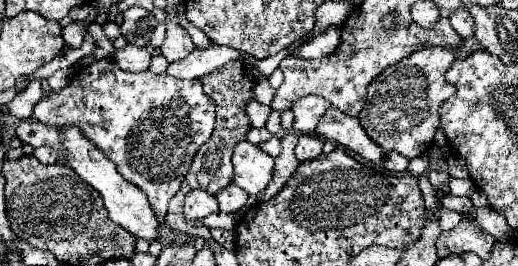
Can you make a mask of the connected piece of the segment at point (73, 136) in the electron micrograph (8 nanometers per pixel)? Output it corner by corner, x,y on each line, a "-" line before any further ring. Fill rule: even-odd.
62,129
62,135
66,139
66,149
70,149
70,161
68,165
86,181
90,183
98,193
100,197
104,199
104,205
108,209
108,215
114,223
118,223
120,227
124,227
128,233
132,233
134,237
142,237
146,239
148,243
156,241
158,235
160,235
160,223
156,221
154,217
154,211
152,211
152,205
146,197
146,193
142,189
138,189
136,185
130,185
118,171
116,171
116,165
92,143
88,143
80,133
78,129

